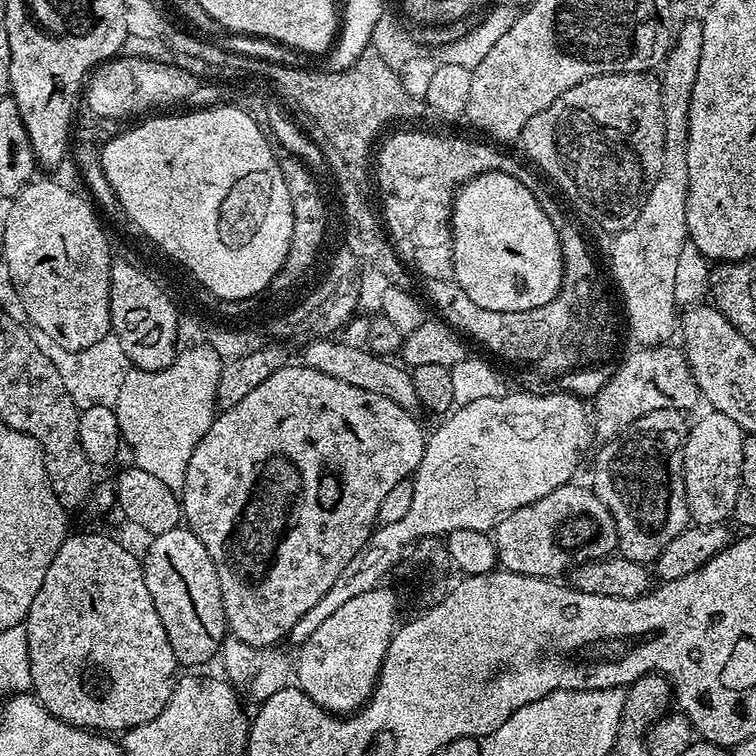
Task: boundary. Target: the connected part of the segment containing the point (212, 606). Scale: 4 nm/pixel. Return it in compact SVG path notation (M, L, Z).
M186 526L166 530L166 534L158 534L147 542L148 553L142 556L146 590L150 590L154 610L158 610L158 618L162 618L162 626L166 630L166 638L170 638L170 650L174 650L177 665L184 667L185 664L188 667L185 669L192 670L195 664L216 660L226 637L226 621L218 574L206 546L202 546L199 538Z

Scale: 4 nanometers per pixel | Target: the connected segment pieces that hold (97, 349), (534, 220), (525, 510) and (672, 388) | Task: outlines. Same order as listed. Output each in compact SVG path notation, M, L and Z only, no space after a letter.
M32 328L30 334L31 341L35 343L38 350L54 362L66 392L70 394L71 400L79 411L84 411L90 406L113 407L116 404L121 385L131 368L126 352L122 349L121 340L117 336L109 334L92 346L88 346L86 350L70 351L58 346L50 334L45 334L42 330Z
M484 172L481 176L469 180L457 191L452 206L452 257L454 258L454 270L452 271L454 283L462 286L462 290L466 290L466 294L470 294L470 298L486 310L521 312L522 310L534 310L538 306L546 306L560 293L560 287L564 281L564 258L560 249L558 229L550 222L546 210L542 210L542 206L535 200L533 193L526 190L526 186L522 186L522 182L518 182L518 178L510 178L510 174L501 172Z
M569 482L550 490L546 498L522 506L502 517L491 533L496 543L496 558L505 572L527 576L560 578L577 564L603 560L617 551L616 523L591 487Z
M637 347L636 352L630 353L621 362L620 369L601 386L596 396L596 408L600 413L594 416L594 432L599 439L601 436L604 442L615 441L621 434L627 433L636 421L654 410L689 410L696 403L701 403L702 397L692 377L688 359L679 347L672 347Z

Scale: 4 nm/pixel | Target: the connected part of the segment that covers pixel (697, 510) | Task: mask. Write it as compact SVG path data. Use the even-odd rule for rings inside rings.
M711 410L705 413L697 424L689 427L688 435L684 437L684 485L691 523L709 528L712 524L724 524L734 510L740 489L742 442L746 433L734 418L726 418L726 414Z

